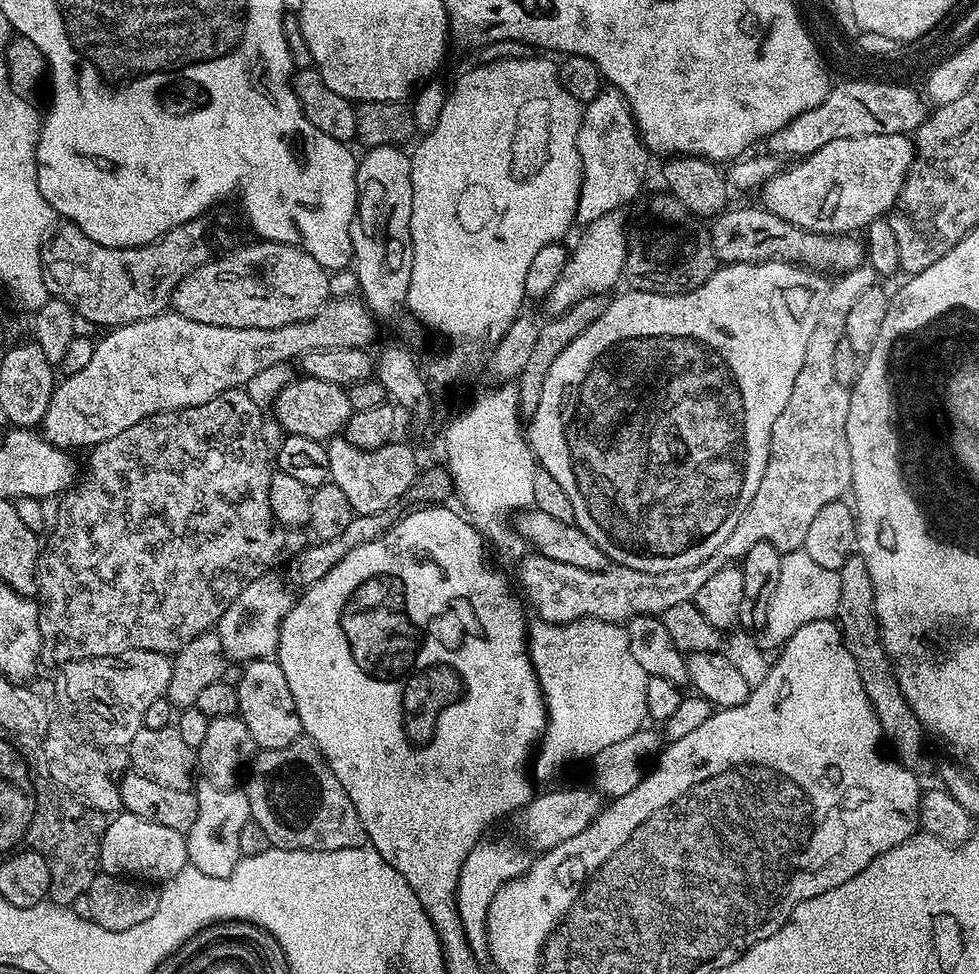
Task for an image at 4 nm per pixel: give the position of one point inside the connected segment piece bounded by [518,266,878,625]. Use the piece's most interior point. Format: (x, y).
(809, 464)

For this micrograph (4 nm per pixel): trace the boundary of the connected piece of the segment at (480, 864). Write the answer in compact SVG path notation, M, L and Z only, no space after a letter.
M481 839L480 843L475 844L470 850L470 854L462 866L462 874L456 891L456 905L464 923L464 929L473 952L477 954L483 953L488 947L486 918L497 890L508 880L521 876L530 867L530 856L527 856L529 853L519 843L516 845L511 844L508 840L488 839Z

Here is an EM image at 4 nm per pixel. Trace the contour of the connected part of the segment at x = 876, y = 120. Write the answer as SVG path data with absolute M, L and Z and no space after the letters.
M863 78L864 80L844 80L841 84L833 83L828 89L826 98L818 106L814 106L814 110L806 110L806 114L798 114L798 118L791 120L786 126L782 126L782 130L778 130L775 134L768 137L766 141L767 151L771 155L777 158L783 158L783 156L796 156L792 158L803 158L814 154L818 150L822 150L822 146L826 146L826 142L838 142L838 138L862 138L866 134L912 134L915 133L916 127L923 122L930 111L929 105L926 103L925 97L920 96L915 91L915 87L909 86L907 84L888 84L885 80L877 80L875 78Z

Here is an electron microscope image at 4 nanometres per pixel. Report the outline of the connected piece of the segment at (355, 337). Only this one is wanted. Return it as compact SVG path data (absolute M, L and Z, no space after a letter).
M340 296L337 300L336 297L329 298L311 320L290 322L290 326L277 328L210 326L206 322L194 322L178 311L165 310L142 322L130 322L105 331L105 336L96 340L90 363L78 370L78 374L64 376L52 391L50 406L44 415L42 435L54 446L65 450L88 450L159 412L177 412L180 408L202 406L202 402L210 402L226 390L244 388L254 374L262 374L262 370L270 366L288 364L310 350L367 349L368 343L376 336L378 321L363 299L353 296Z

